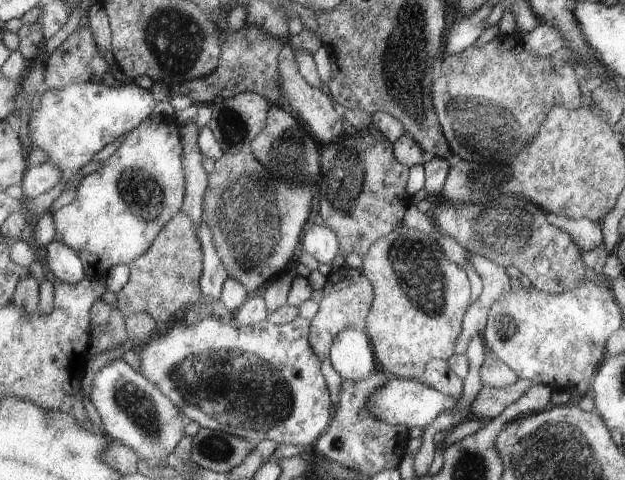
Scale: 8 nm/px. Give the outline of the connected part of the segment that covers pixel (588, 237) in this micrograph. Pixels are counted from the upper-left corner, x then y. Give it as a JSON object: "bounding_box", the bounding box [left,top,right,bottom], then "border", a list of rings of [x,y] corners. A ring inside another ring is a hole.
{"bounding_box":[546,212,604,251],"border":[[[550,212],[546,215],[550,223],[573,236],[582,251],[592,251],[604,243],[600,222],[590,218],[567,218]]]}

